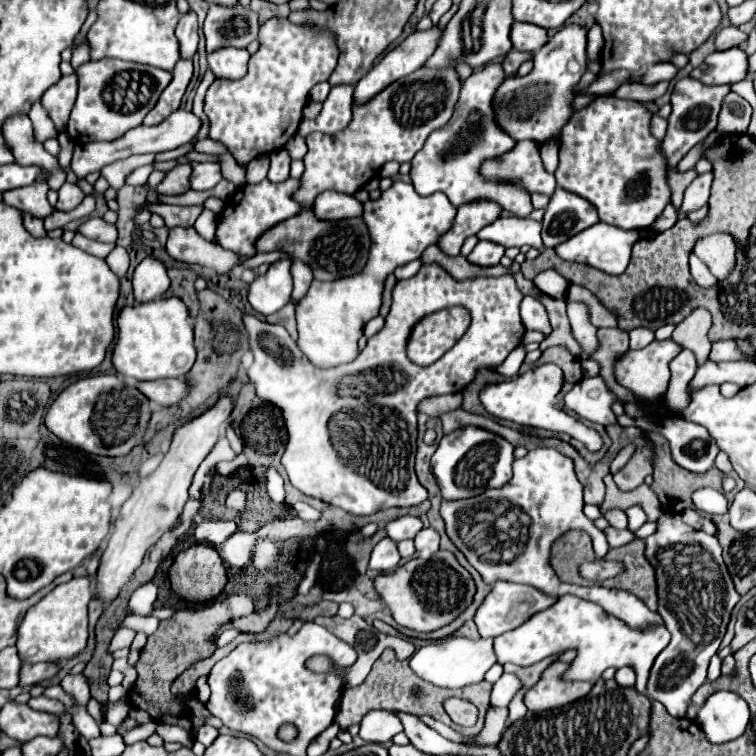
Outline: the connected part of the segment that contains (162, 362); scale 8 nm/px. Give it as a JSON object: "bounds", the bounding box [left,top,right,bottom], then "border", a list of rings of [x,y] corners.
{"bounds":[112,298,196,380],"border":[[[158,298],[144,304],[124,306],[118,312],[118,334],[112,348],[114,368],[134,380],[182,378],[196,360],[194,332],[188,310],[180,298]]]}

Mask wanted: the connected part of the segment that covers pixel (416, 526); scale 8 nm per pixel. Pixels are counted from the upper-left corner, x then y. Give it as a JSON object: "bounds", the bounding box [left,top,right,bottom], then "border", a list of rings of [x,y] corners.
{"bounds":[386,516,422,542],"border":[[[400,516],[400,518],[386,524],[386,532],[394,542],[414,538],[420,528],[422,528],[422,522],[416,516]]]}

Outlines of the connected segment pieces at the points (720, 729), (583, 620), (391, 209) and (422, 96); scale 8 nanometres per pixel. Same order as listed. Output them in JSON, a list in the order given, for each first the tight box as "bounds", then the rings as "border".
[{"bounds":[696,692,750,744],"border":[[[714,692],[698,710],[696,724],[712,744],[728,742],[740,736],[750,720],[750,710],[744,698],[736,692]]]},{"bounds":[494,596,670,694],"border":[[[562,596],[550,608],[538,612],[526,620],[520,628],[494,638],[494,650],[498,662],[514,662],[518,666],[536,664],[548,656],[576,650],[576,658],[564,672],[564,680],[590,680],[596,682],[606,668],[632,666],[636,672],[636,690],[646,694],[646,682],[656,656],[668,646],[670,632],[666,626],[648,626],[644,630],[630,628],[620,618],[606,614],[598,604],[576,598]]]},{"bounds":[296,182,456,368],"border":[[[394,182],[378,200],[368,200],[362,212],[362,220],[370,232],[370,252],[364,270],[334,282],[314,280],[308,294],[296,306],[298,346],[304,356],[320,368],[332,368],[354,360],[366,322],[380,312],[384,280],[388,274],[392,274],[398,264],[420,258],[430,244],[436,244],[440,236],[452,228],[454,216],[456,208],[442,192],[420,196],[414,186],[406,182]]]},{"bounds":[292,68,462,208],"border":[[[420,68],[392,82],[372,100],[364,104],[354,102],[352,120],[344,130],[336,134],[312,132],[306,136],[306,170],[292,198],[306,208],[324,190],[354,194],[380,172],[384,162],[410,162],[414,154],[424,146],[430,132],[442,128],[450,120],[454,106],[460,98],[460,88],[462,80],[458,78],[458,72],[454,68]]]}]

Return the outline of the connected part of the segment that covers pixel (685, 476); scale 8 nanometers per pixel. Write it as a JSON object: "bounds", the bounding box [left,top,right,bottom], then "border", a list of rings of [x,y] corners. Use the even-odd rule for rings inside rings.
{"bounds":[644,432,724,513],"border":[[[644,432],[646,438],[654,440],[654,458],[652,458],[652,464],[654,464],[654,484],[652,484],[652,490],[658,494],[660,502],[662,502],[662,508],[664,510],[670,510],[670,512],[681,513],[685,509],[691,507],[692,492],[698,490],[698,488],[704,488],[704,486],[710,486],[714,490],[722,490],[722,478],[724,474],[718,470],[718,468],[710,468],[708,472],[704,474],[694,474],[694,472],[688,472],[684,470],[682,466],[678,466],[672,456],[670,456],[670,448],[668,448],[668,440],[664,436],[660,436],[658,432]]]}

